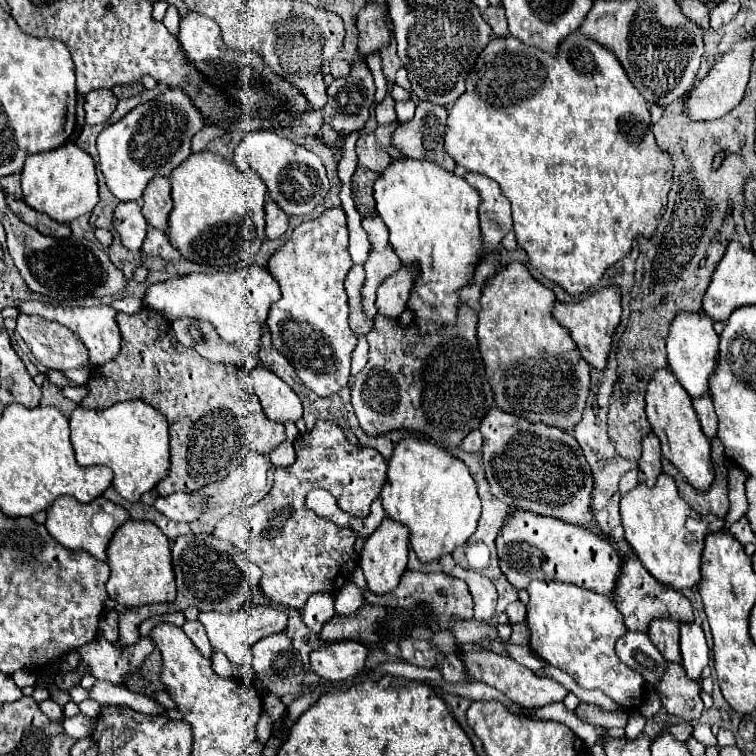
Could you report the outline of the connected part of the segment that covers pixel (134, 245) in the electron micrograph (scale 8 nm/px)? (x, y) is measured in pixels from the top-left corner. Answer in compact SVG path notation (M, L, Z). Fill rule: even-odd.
M121 202L115 210L115 230L121 236L123 246L129 250L139 250L147 236L147 220L141 214L137 202Z

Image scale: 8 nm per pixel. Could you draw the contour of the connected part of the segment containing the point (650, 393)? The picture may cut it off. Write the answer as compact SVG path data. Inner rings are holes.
M661 368L653 374L653 378L647 384L645 394L645 412L647 420L661 440L663 458L667 458L679 472L687 478L689 484L697 486L697 490L709 488L713 482L713 464L711 464L711 444L707 436L701 432L697 414L691 406L691 396L681 388L679 380L673 376L669 368Z

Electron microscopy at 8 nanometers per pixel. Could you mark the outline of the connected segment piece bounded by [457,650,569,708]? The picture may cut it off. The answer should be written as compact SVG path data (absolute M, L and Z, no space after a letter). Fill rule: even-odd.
M459 650L457 654L459 654L459 660L465 664L471 680L475 680L475 682L481 680L481 682L501 690L509 700L513 700L515 704L519 704L523 708L541 708L551 702L561 702L569 694L569 690L565 686L561 686L557 680L537 676L529 668L517 664L513 658L507 658L507 656L501 656L495 652L485 652L485 650L479 650L479 652L461 652Z

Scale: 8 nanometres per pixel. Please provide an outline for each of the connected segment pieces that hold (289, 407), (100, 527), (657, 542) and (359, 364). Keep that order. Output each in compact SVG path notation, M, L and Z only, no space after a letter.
M257 366L249 374L253 390L259 396L263 412L273 422L297 422L303 416L303 406L299 396L271 370Z
M61 496L47 510L45 528L65 548L83 548L89 554L93 554L97 560L105 560L107 558L105 556L107 544L113 538L115 530L125 520L129 520L129 512L123 506L117 506L117 504L113 504L113 502L105 500L105 498L97 498L97 500L89 502L89 504L81 504L79 500L71 498L71 496Z
M659 474L653 488L637 484L633 490L621 496L619 502L621 524L625 528L625 538L631 544L643 566L663 584L675 590L693 588L701 580L701 546L709 532L717 532L725 526L725 518L713 514L695 512L677 492L677 484L671 476Z
M359 336L355 350L351 352L351 374L355 376L365 364L367 364L367 354L369 354L369 344L365 336Z

